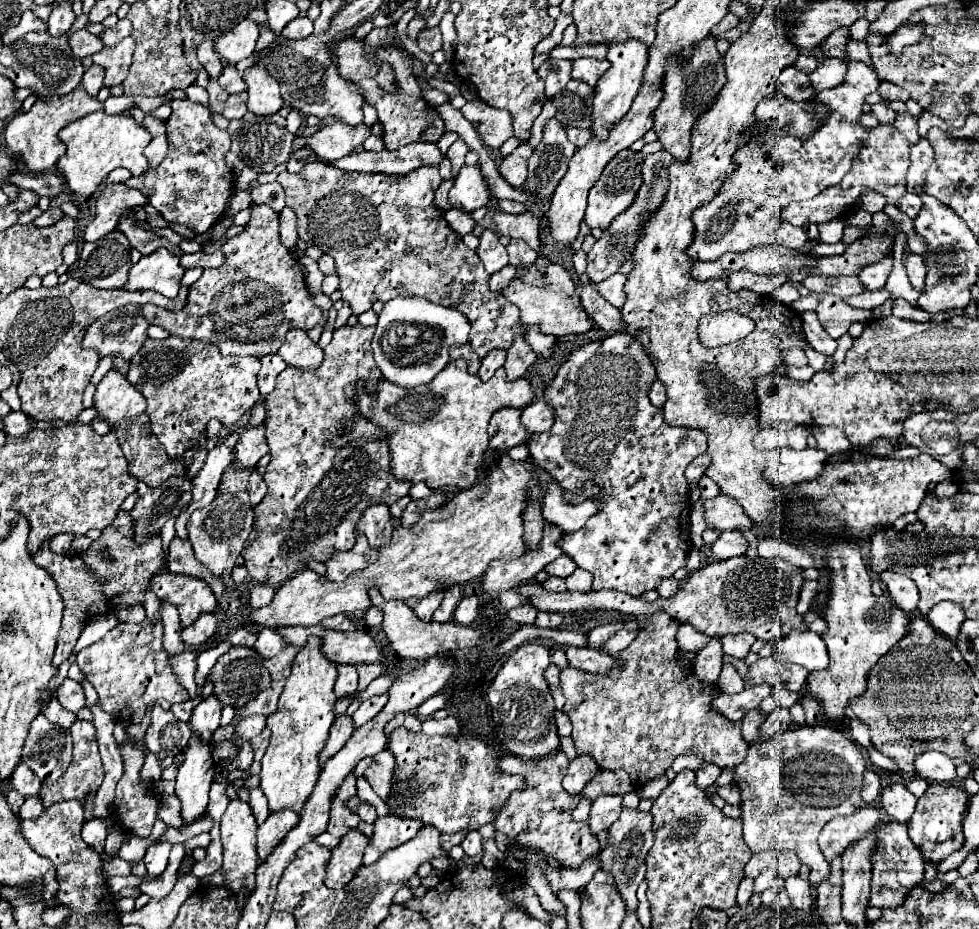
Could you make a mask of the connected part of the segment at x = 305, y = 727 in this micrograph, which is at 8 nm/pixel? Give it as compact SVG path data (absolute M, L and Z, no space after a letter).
M312 636L312 640L308 640L308 644L304 644L304 648L300 648L294 658L292 672L286 678L286 686L280 694L278 710L266 720L272 736L270 746L262 758L260 790L268 798L270 814L284 808L300 814L304 810L304 804L308 802L308 796L312 794L312 788L316 786L316 780L320 776L318 754L328 740L328 730L334 720L336 676L336 664L332 664L328 656L320 652L320 640Z

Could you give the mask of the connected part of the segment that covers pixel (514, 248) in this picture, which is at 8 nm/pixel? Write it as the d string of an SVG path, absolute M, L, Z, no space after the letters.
M510 240L506 250L510 256L510 264L514 266L530 266L538 258L538 254L524 240Z

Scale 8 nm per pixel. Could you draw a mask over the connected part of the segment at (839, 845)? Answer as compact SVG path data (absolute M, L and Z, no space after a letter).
M862 806L852 816L836 816L820 832L820 850L832 860L836 854L842 854L854 840L860 840L870 828L880 822L882 810L876 806Z

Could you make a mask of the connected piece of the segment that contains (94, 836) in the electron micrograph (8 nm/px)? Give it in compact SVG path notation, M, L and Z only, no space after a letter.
M90 818L88 822L84 822L82 826L82 838L86 844L94 846L96 852L104 850L104 840L106 840L108 828L106 828L106 818Z

